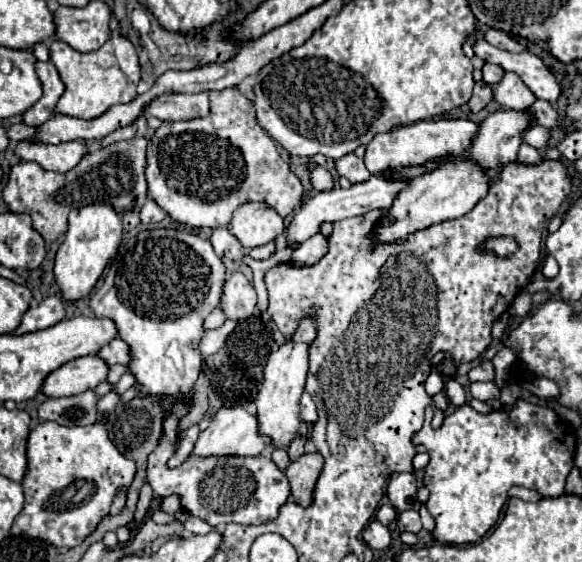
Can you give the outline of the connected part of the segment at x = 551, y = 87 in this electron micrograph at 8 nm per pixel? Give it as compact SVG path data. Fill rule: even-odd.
M484 39L474 41L474 53L484 59L486 63L496 63L504 71L514 71L522 77L522 81L530 87L530 91L548 103L556 103L560 97L560 87L556 77L550 73L550 69L542 63L540 57L532 55L530 51L522 53L510 53L498 47L492 47Z

